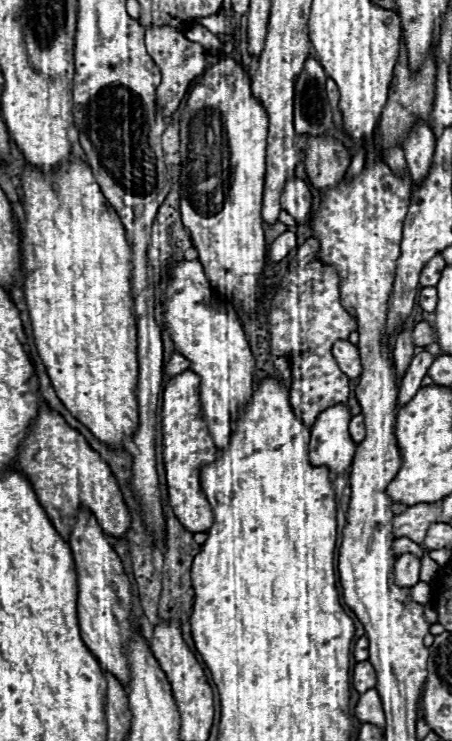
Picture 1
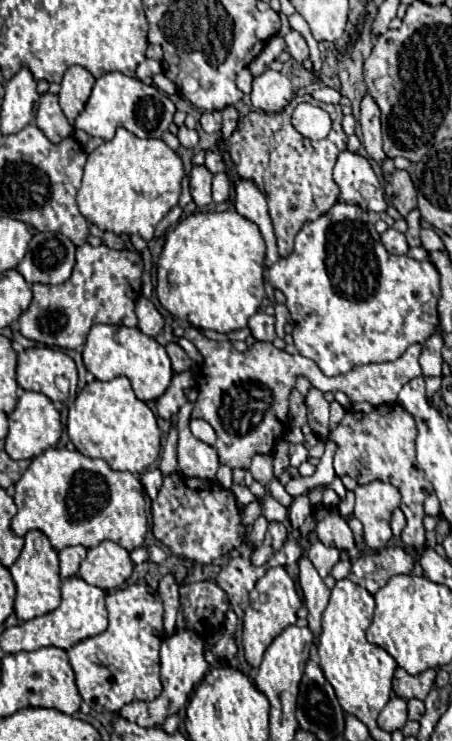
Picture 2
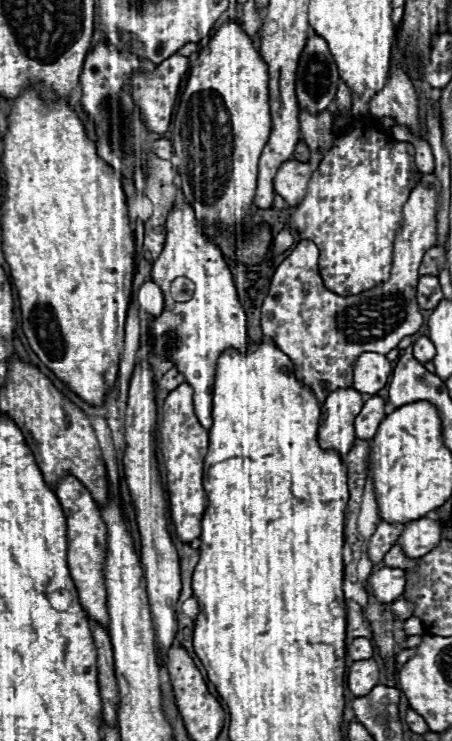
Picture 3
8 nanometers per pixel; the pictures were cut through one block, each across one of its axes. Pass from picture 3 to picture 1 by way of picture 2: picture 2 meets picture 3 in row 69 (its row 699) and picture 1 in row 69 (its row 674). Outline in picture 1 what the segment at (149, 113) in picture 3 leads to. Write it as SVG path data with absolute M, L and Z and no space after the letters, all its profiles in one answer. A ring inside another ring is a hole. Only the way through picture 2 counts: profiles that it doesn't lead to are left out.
M156 26L146 30L146 48L162 72L162 82L158 86L158 102L160 102L162 114L172 116L180 100L184 98L186 90L190 88L192 80L198 78L206 70L208 52L200 44L190 42L182 32L176 32L172 28L156 28Z

